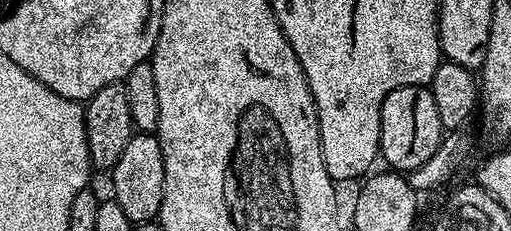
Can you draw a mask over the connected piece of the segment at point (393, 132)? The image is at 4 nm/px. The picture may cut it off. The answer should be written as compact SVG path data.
M416 84L391 90L383 102L381 111L381 150L380 155L390 169L402 174L414 172L441 145L443 129L439 122L439 109L428 87Z

